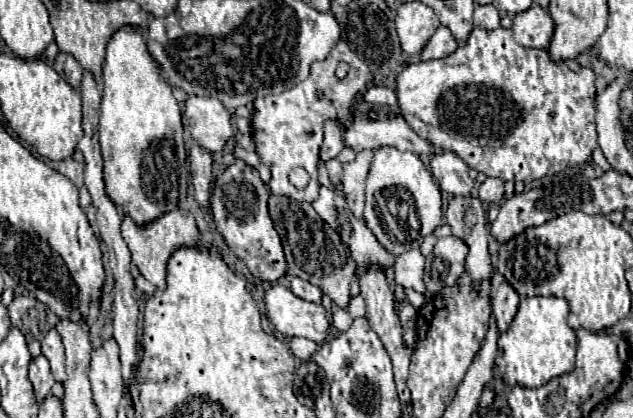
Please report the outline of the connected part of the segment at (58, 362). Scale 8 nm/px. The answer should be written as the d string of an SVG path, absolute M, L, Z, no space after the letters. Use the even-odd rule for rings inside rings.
M56 329L48 331L48 335L42 339L42 355L50 361L54 379L62 383L66 379L66 363L64 363L64 345Z

